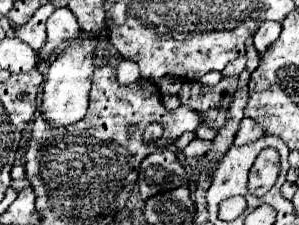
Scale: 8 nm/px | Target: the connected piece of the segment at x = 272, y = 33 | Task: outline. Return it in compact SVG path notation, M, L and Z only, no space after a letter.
M279 22L261 24L261 28L255 32L255 38L253 38L259 56L263 56L269 50L269 46L279 38L279 32L281 32L281 24Z

